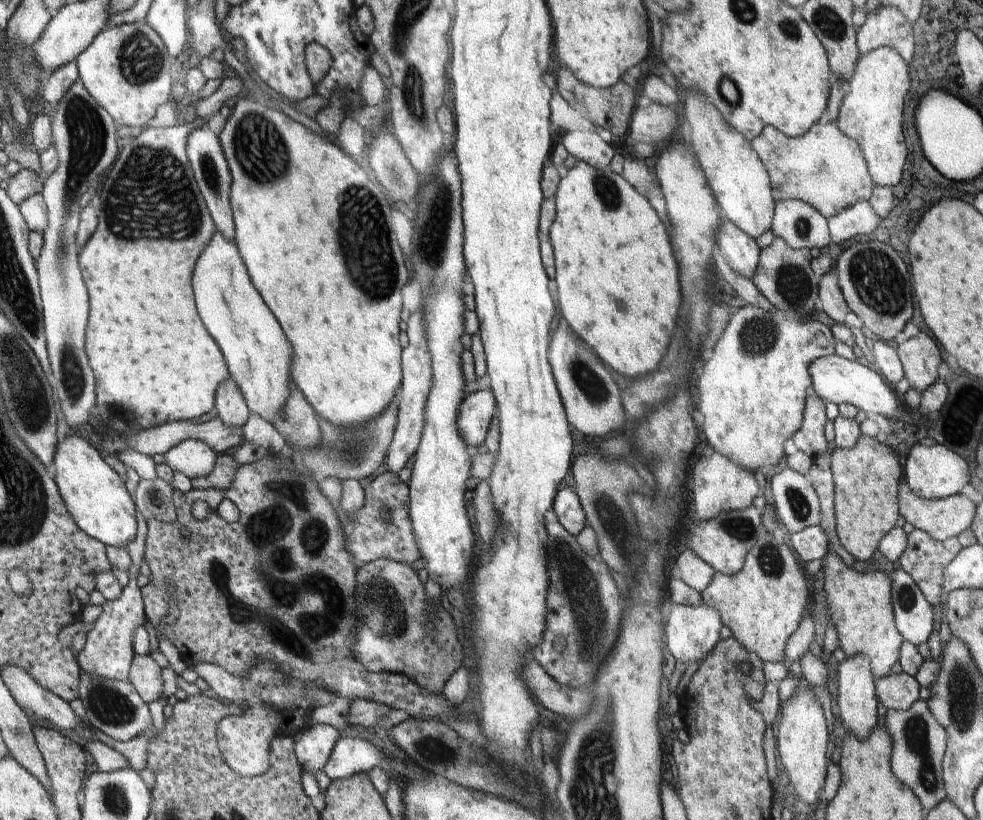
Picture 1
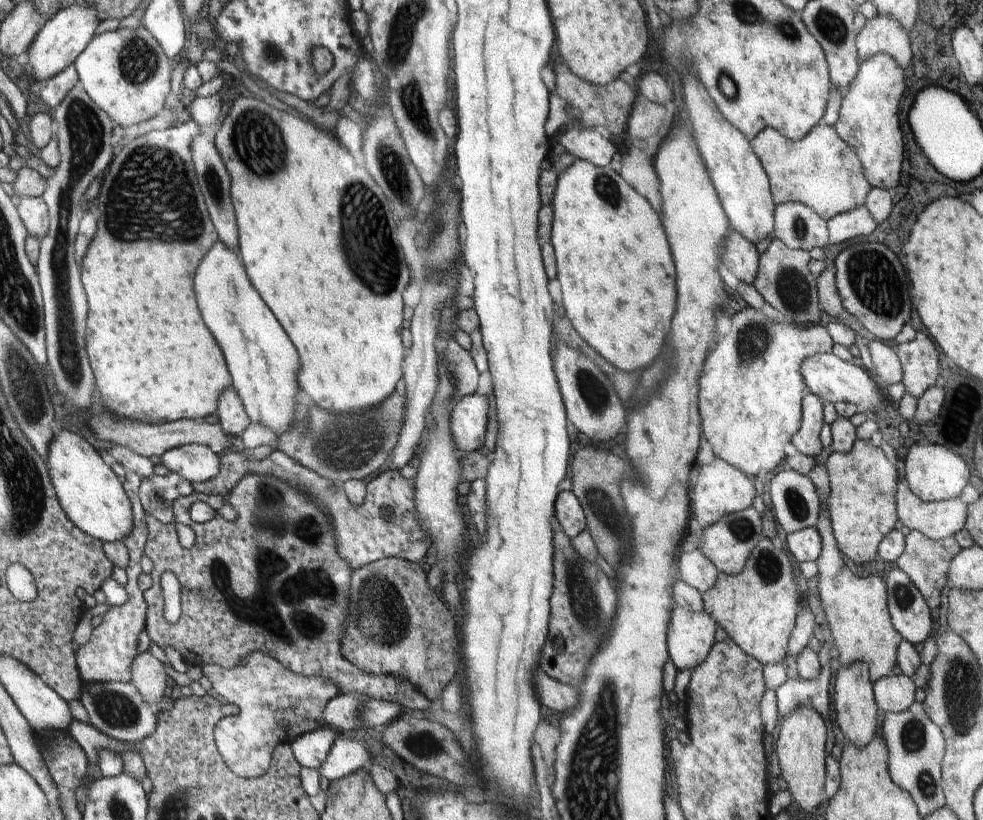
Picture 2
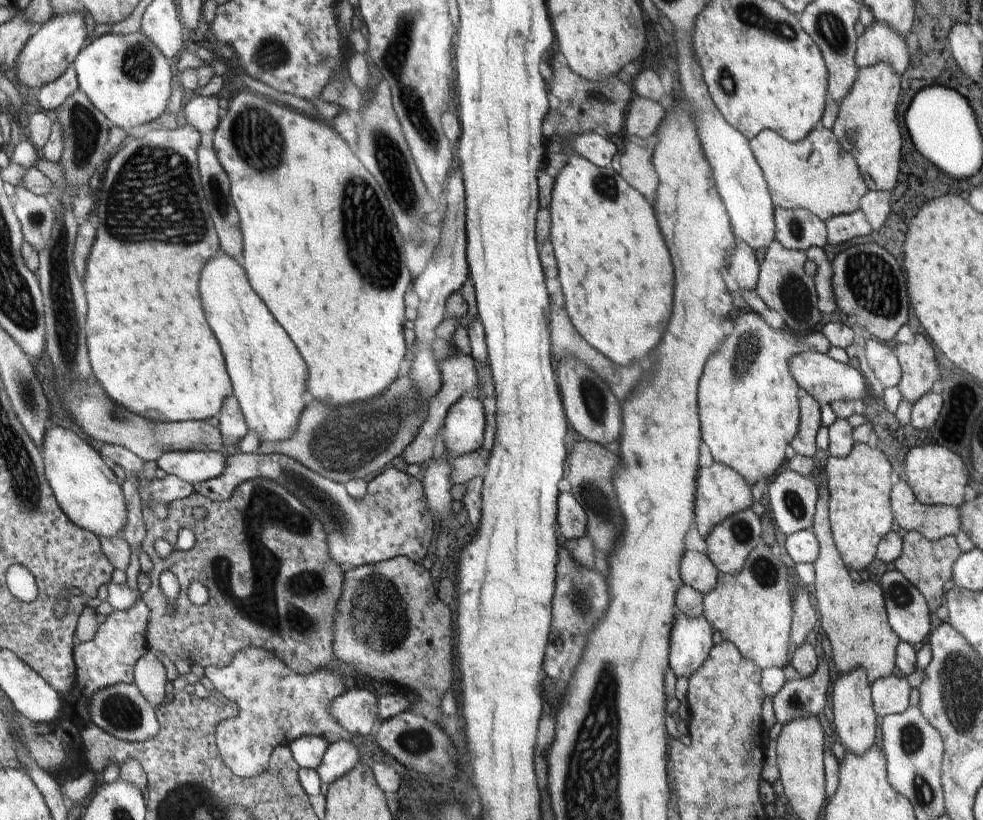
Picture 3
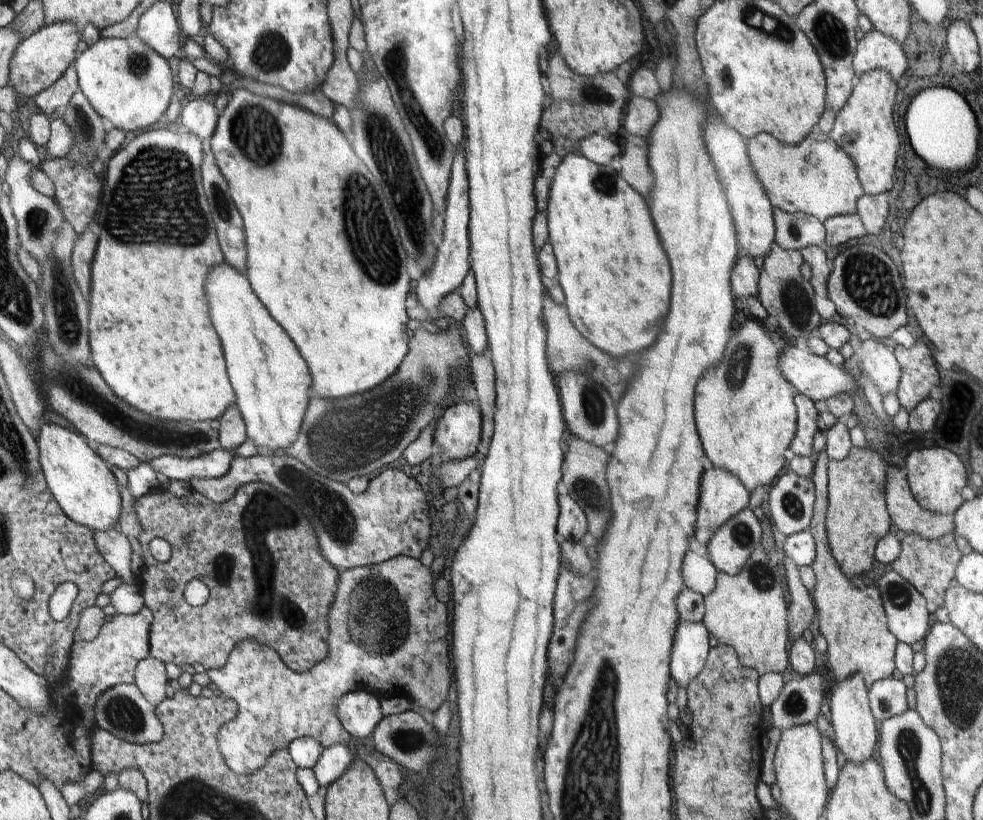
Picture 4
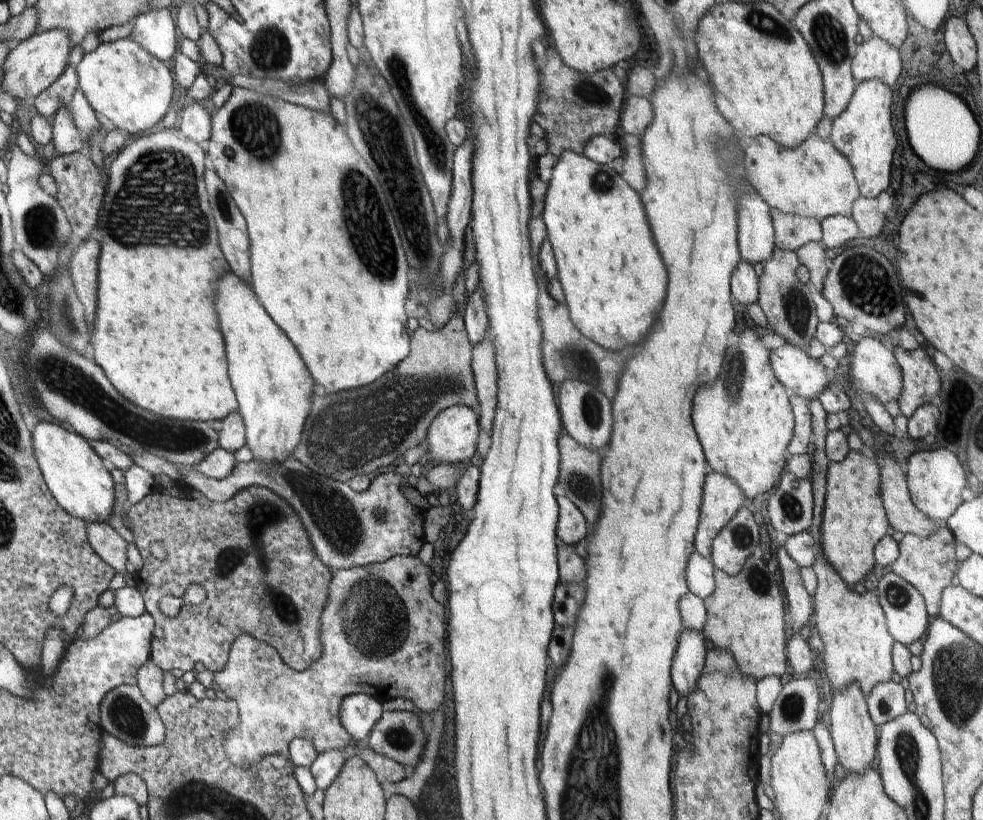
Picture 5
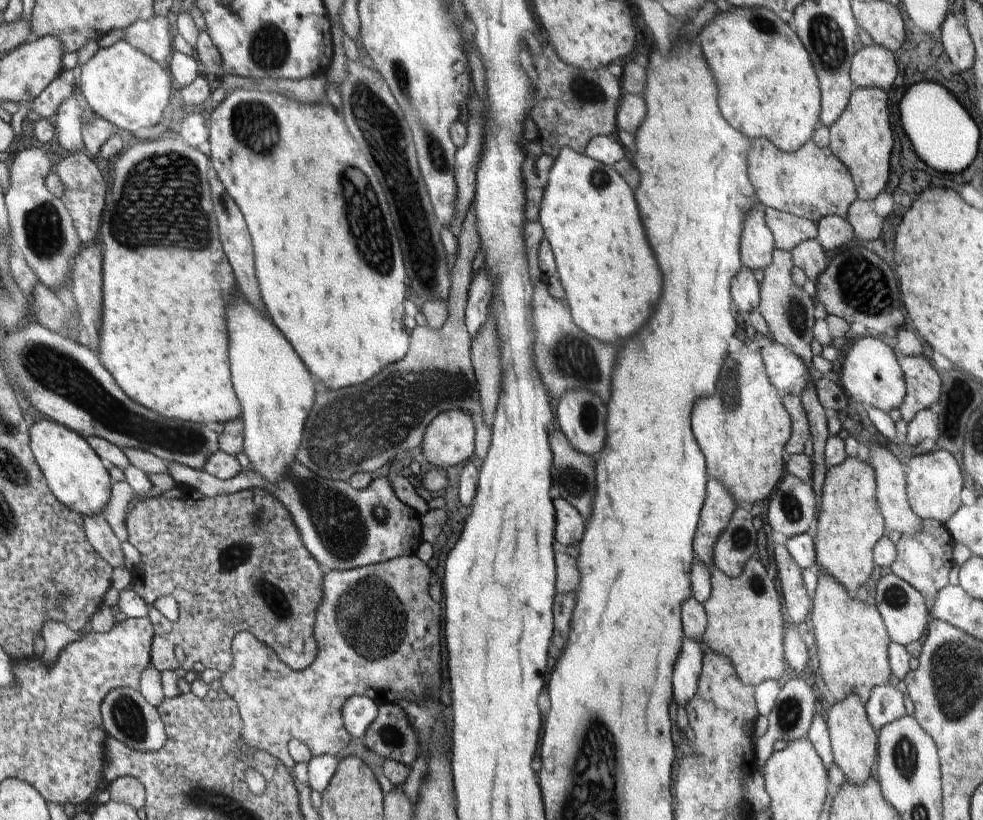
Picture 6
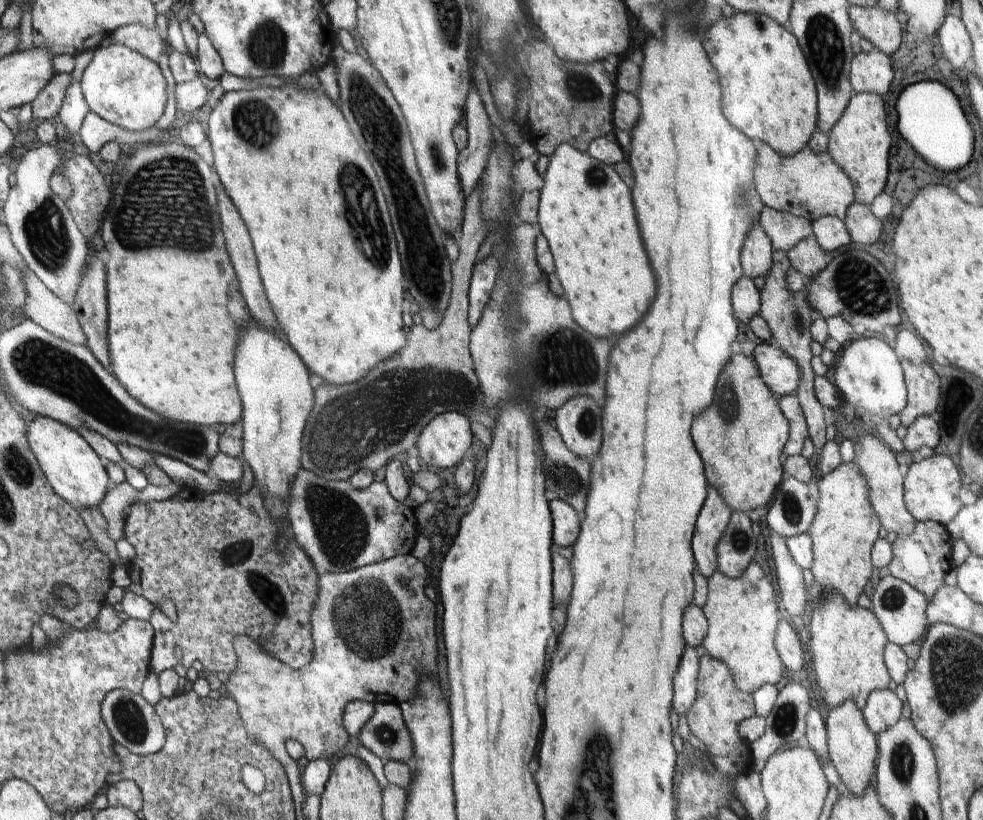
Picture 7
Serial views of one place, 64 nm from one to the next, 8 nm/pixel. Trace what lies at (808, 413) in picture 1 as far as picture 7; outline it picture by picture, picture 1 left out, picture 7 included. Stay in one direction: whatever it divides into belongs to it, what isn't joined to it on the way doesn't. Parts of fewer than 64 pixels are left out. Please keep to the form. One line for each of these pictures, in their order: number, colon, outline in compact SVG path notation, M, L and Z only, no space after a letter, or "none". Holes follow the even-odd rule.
2: M805 394L801 400L801 428L789 440L789 444L801 454L815 458L821 452L819 430L823 424L823 402L813 394Z
3: M799 392L799 428L795 438L789 442L789 452L791 454L799 454L805 458L813 458L813 454L817 452L815 448L815 434L821 428L821 408L819 402L813 400L813 396L809 396L807 392Z
4: M797 394L793 398L793 402L795 402L795 412L797 412L797 428L795 428L795 436L789 444L789 456L809 458L813 436L819 430L817 428L819 426L819 414L807 396Z
5: M789 394L789 404L791 404L795 428L793 428L793 438L787 444L787 456L803 456L807 454L807 444L811 442L811 436L813 436L811 412L809 412L807 400L795 394Z
6: M783 396L783 398L785 398L783 408L787 410L791 420L791 438L785 444L785 456L799 456L805 450L805 442L811 438L809 424L799 396Z
7: M781 396L777 400L777 406L779 406L779 412L785 416L787 428L789 428L789 438L783 446L783 458L801 456L803 442L805 438L809 438L809 434L807 434L807 426L805 426L803 412L799 408L799 402L795 396Z

